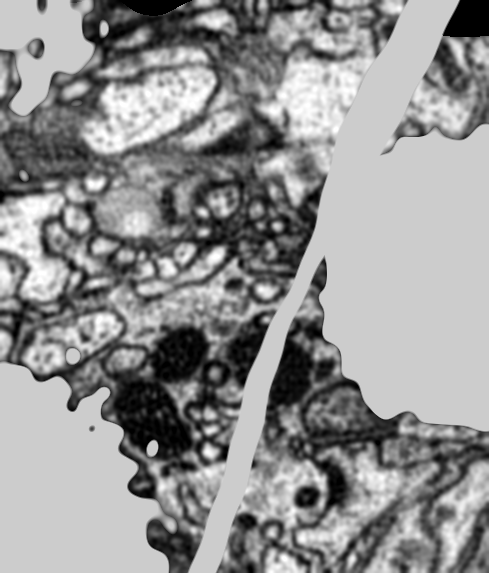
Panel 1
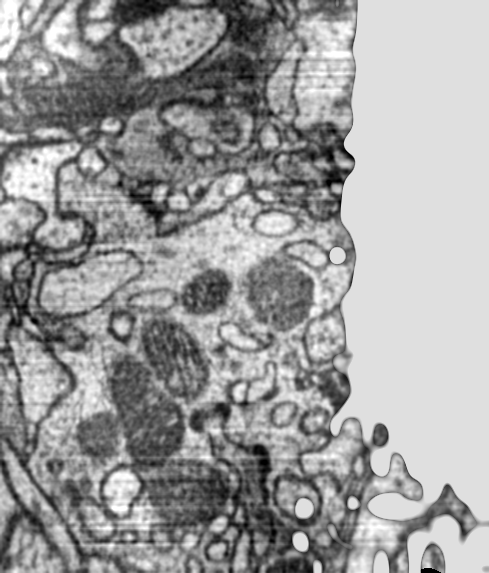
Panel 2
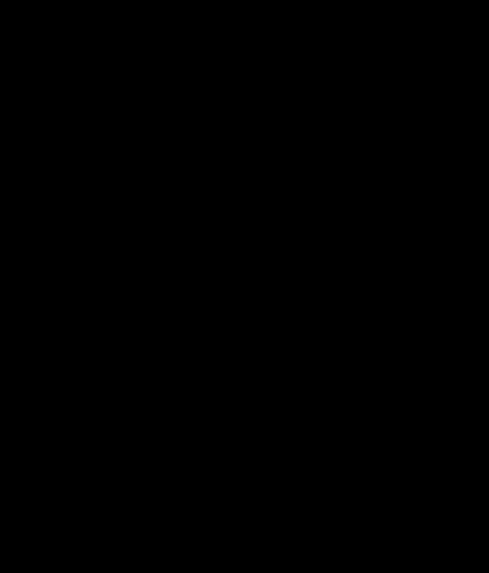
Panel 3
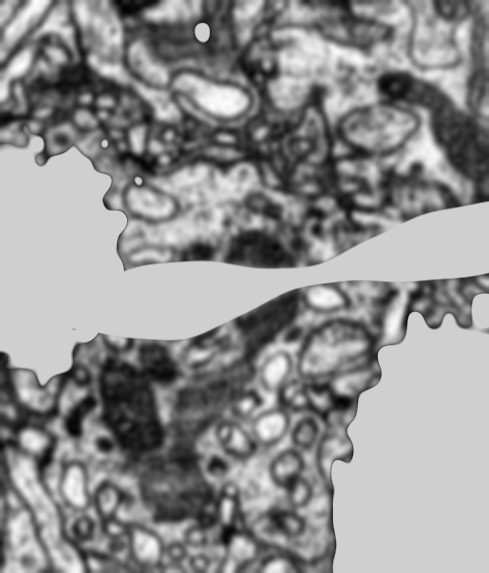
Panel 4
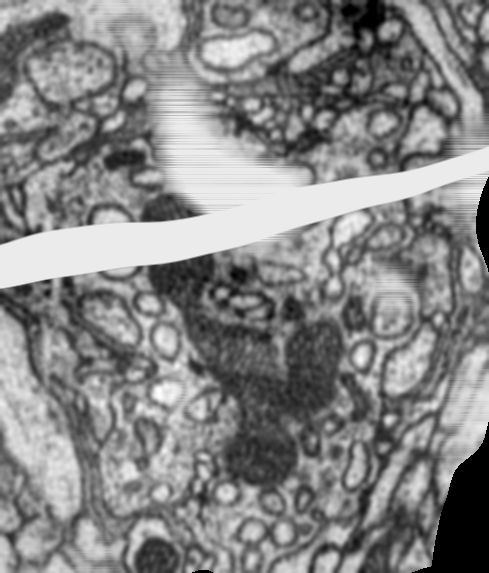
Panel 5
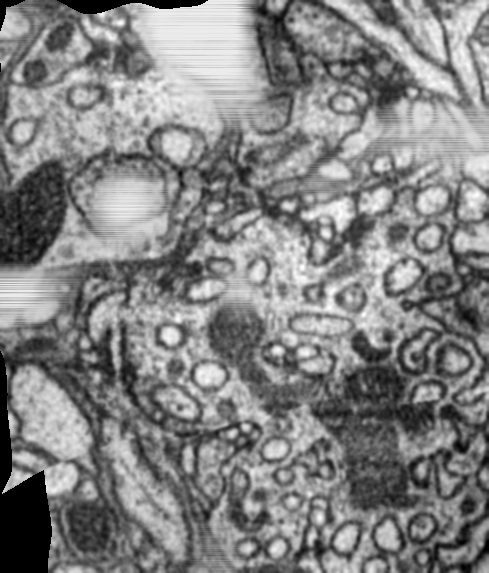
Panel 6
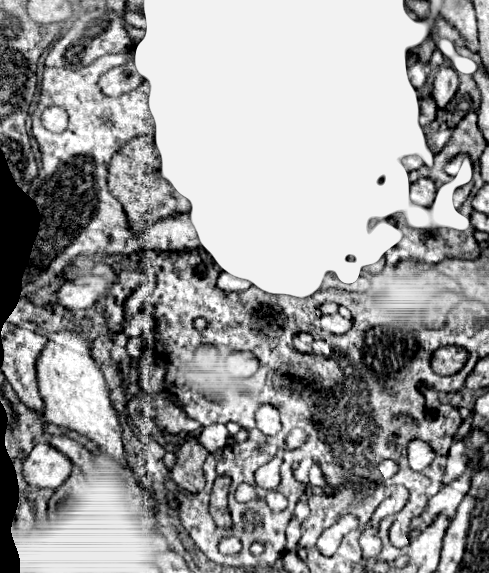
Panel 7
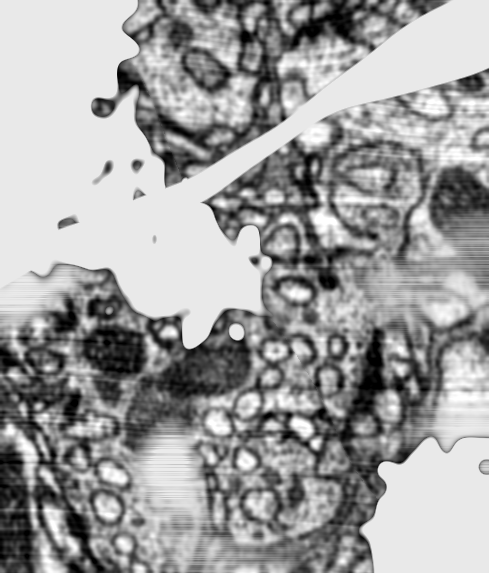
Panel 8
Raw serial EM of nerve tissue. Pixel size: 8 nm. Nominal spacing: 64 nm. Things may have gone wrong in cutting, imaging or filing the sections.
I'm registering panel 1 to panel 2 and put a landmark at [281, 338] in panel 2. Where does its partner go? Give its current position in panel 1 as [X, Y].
[279, 411]

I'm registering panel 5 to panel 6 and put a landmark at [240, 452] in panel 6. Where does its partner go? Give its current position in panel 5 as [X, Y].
[129, 388]

